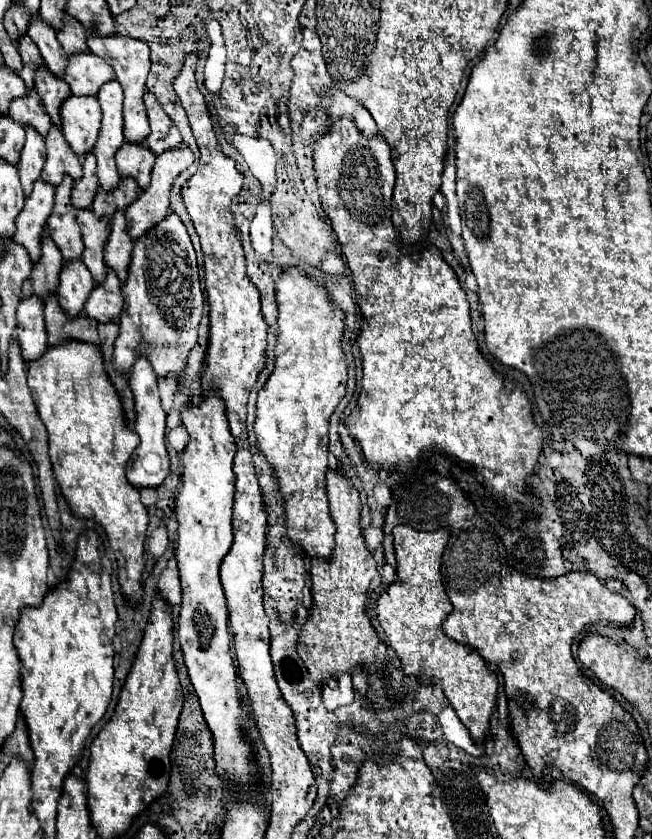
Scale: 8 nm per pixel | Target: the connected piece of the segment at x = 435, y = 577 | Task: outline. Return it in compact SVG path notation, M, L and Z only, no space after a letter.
M397 525L393 529L393 537L397 581L377 599L377 619L387 641L401 659L401 669L407 675L425 677L429 685L439 685L461 723L467 725L471 739L477 745L483 745L491 733L491 717L497 709L499 681L497 673L483 661L481 655L473 653L461 643L451 641L441 629L443 621L453 609L441 581L441 557L449 541L449 533L447 529L415 531L413 527Z

